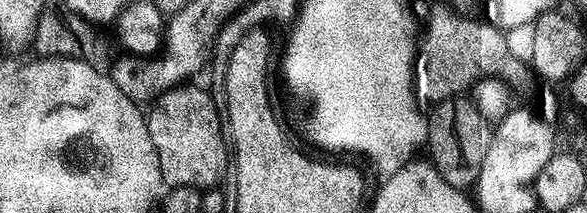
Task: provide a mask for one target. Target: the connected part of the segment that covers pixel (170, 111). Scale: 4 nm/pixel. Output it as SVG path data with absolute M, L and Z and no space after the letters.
M193 84L174 86L165 94L160 94L148 107L147 121L151 144L155 144L155 152L159 156L161 181L166 187L195 186L198 188L216 187L225 174L225 165L231 162L231 150L227 145L227 134L223 129L223 114L219 102L205 90L200 90Z

